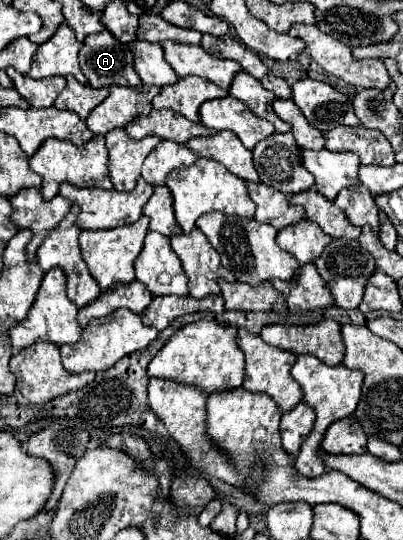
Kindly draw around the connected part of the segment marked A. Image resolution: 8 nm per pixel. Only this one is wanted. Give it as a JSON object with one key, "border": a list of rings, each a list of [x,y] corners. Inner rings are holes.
{"border":[[[107,30],[85,38],[79,62],[93,88],[109,88],[111,84],[137,88],[141,84],[139,74],[133,68],[129,46],[121,44]]]}

